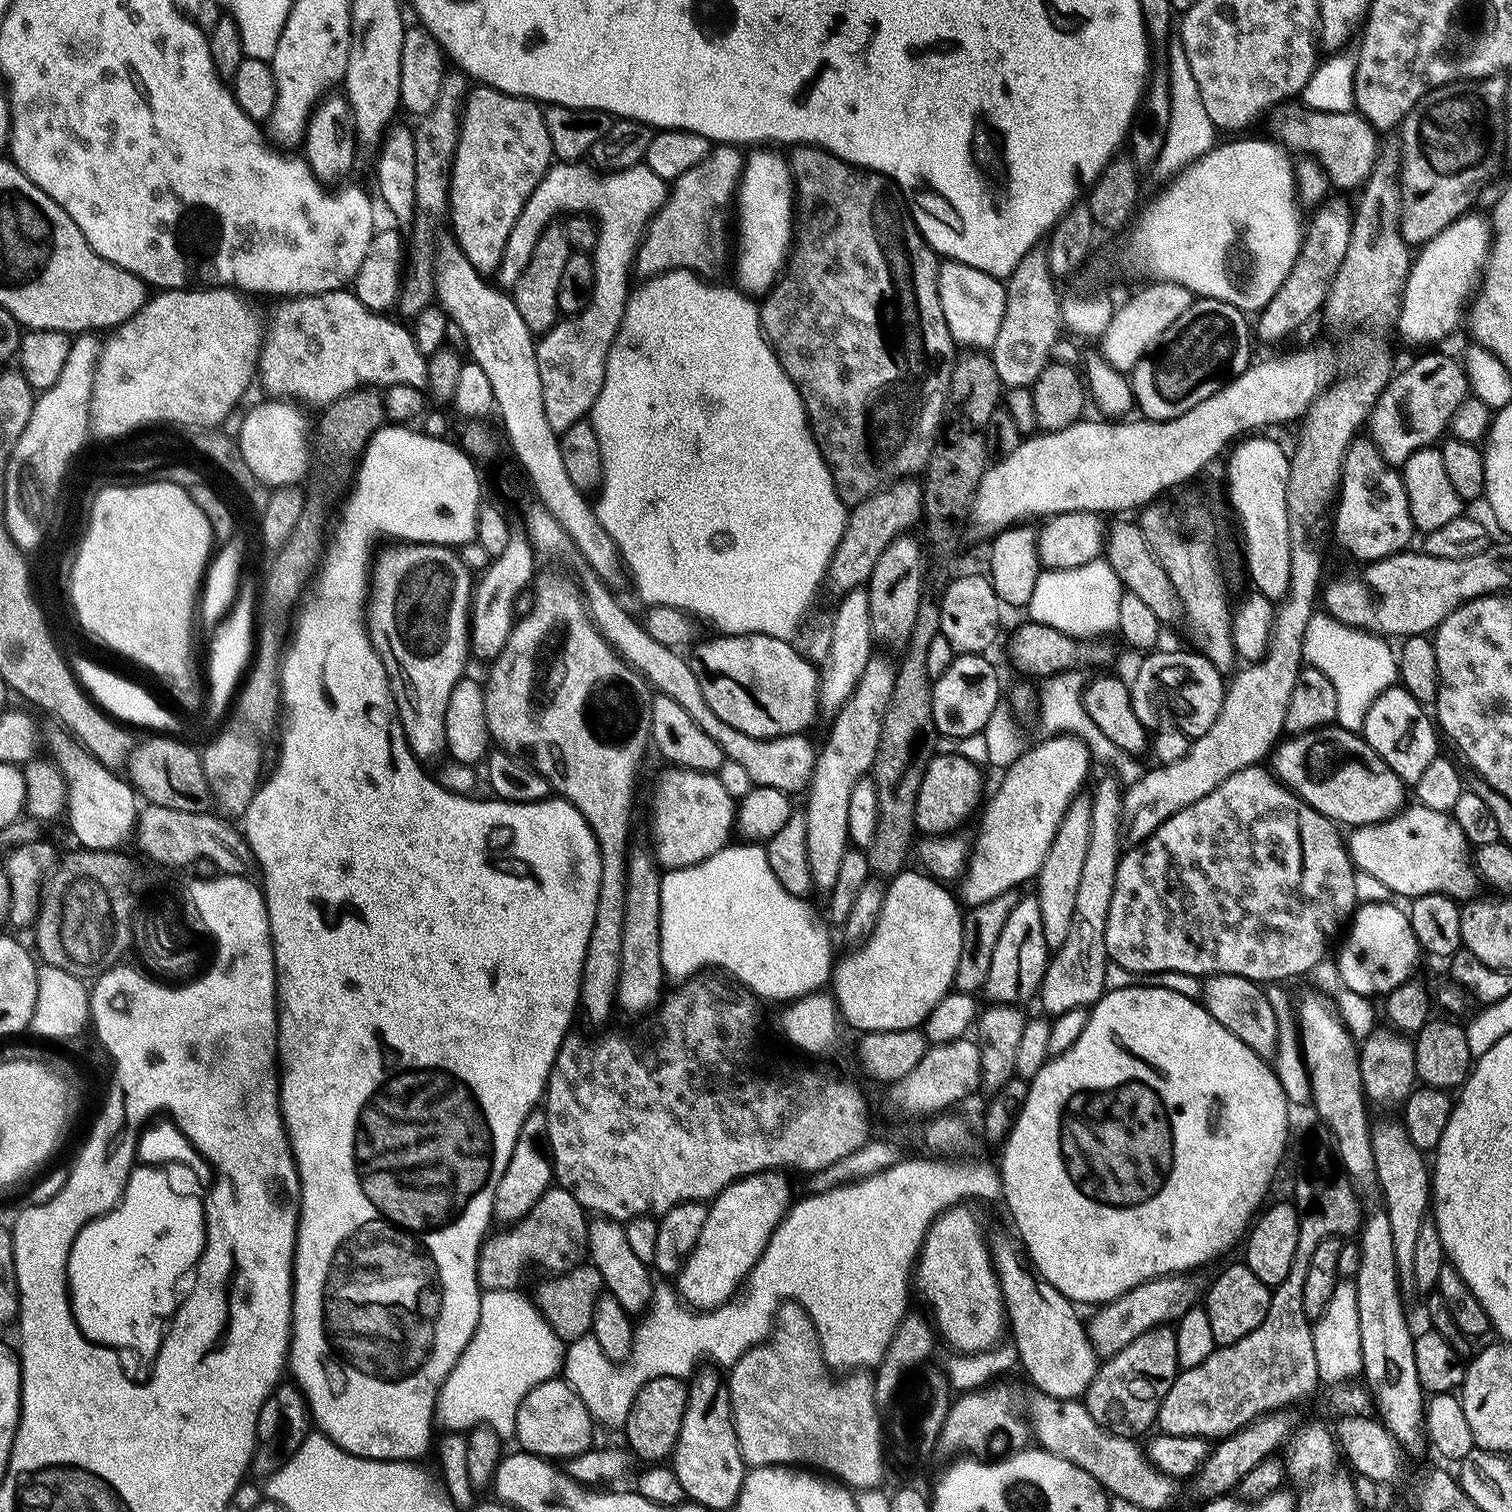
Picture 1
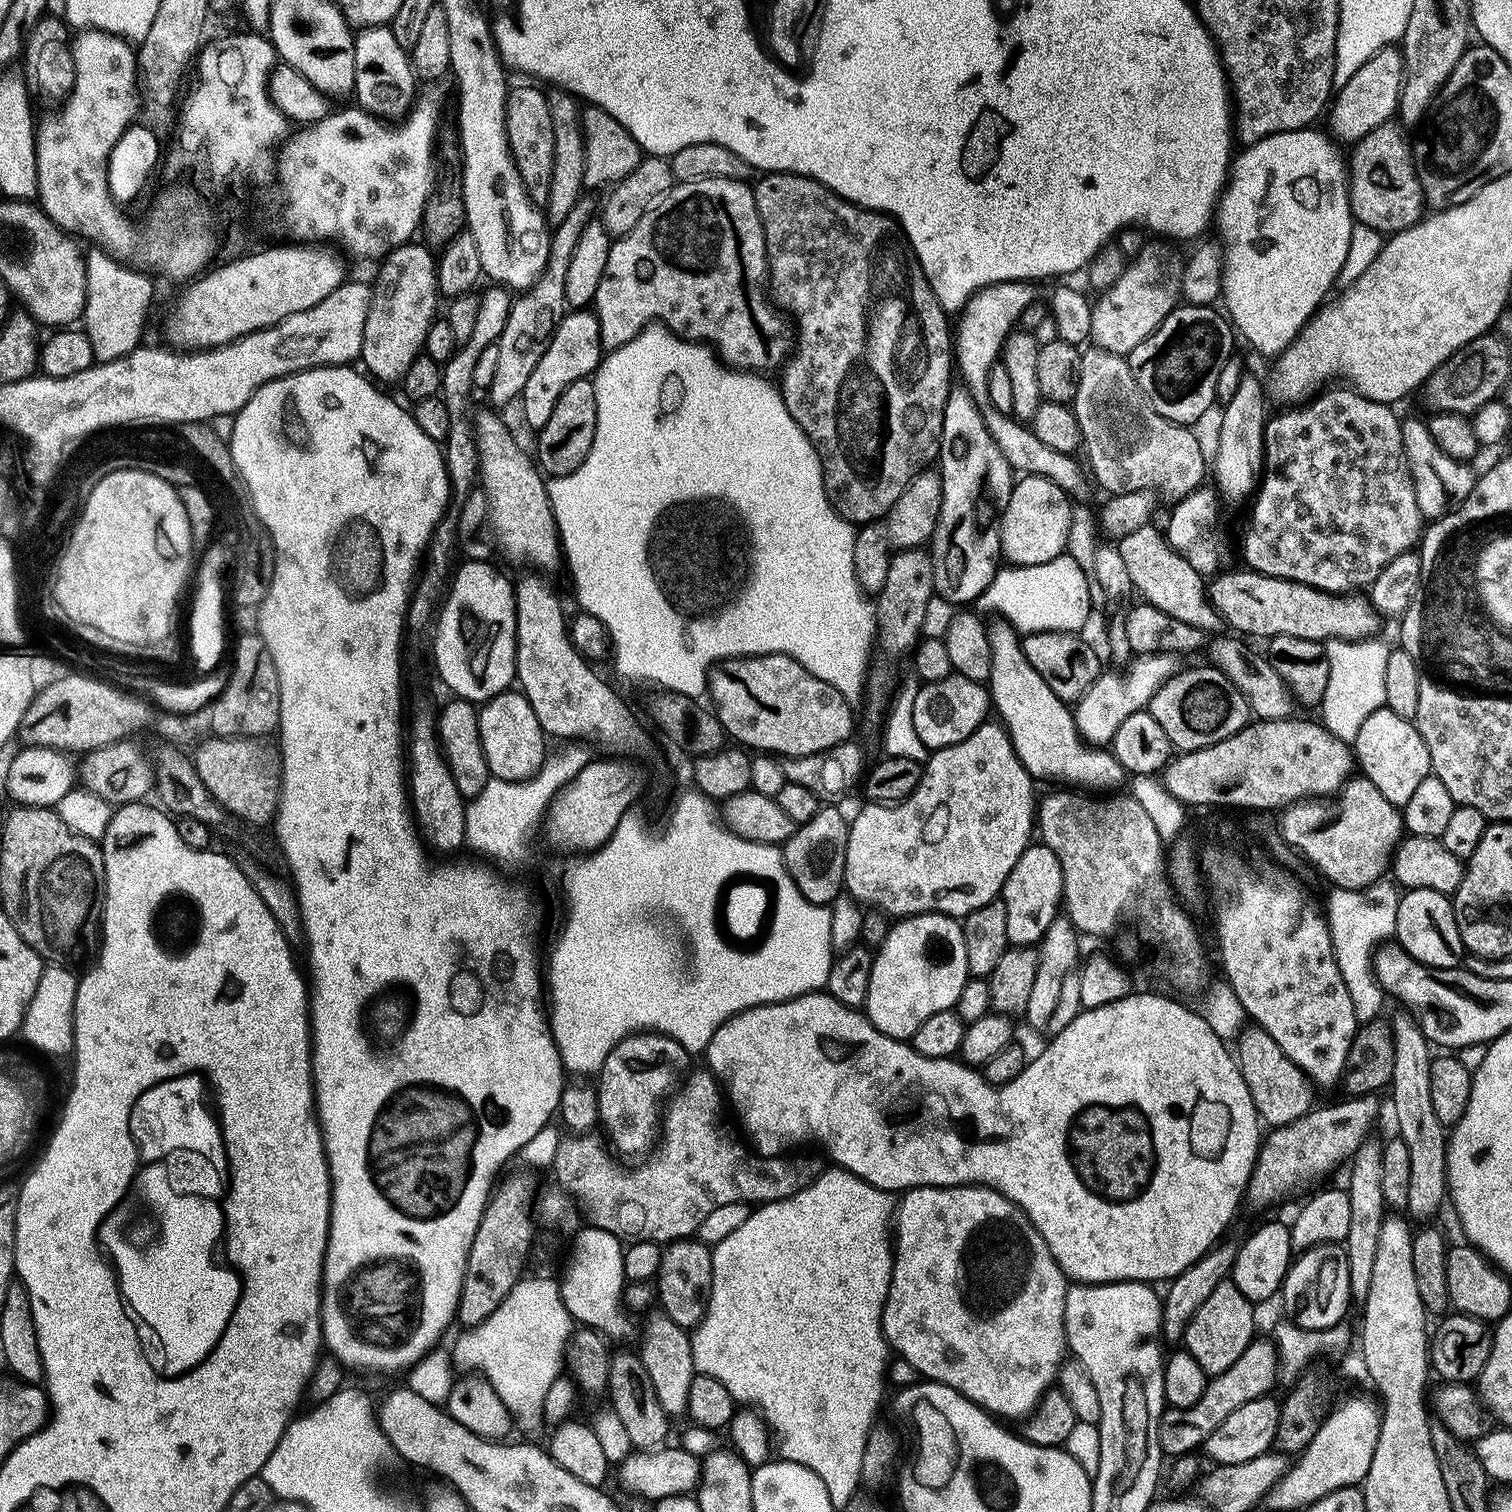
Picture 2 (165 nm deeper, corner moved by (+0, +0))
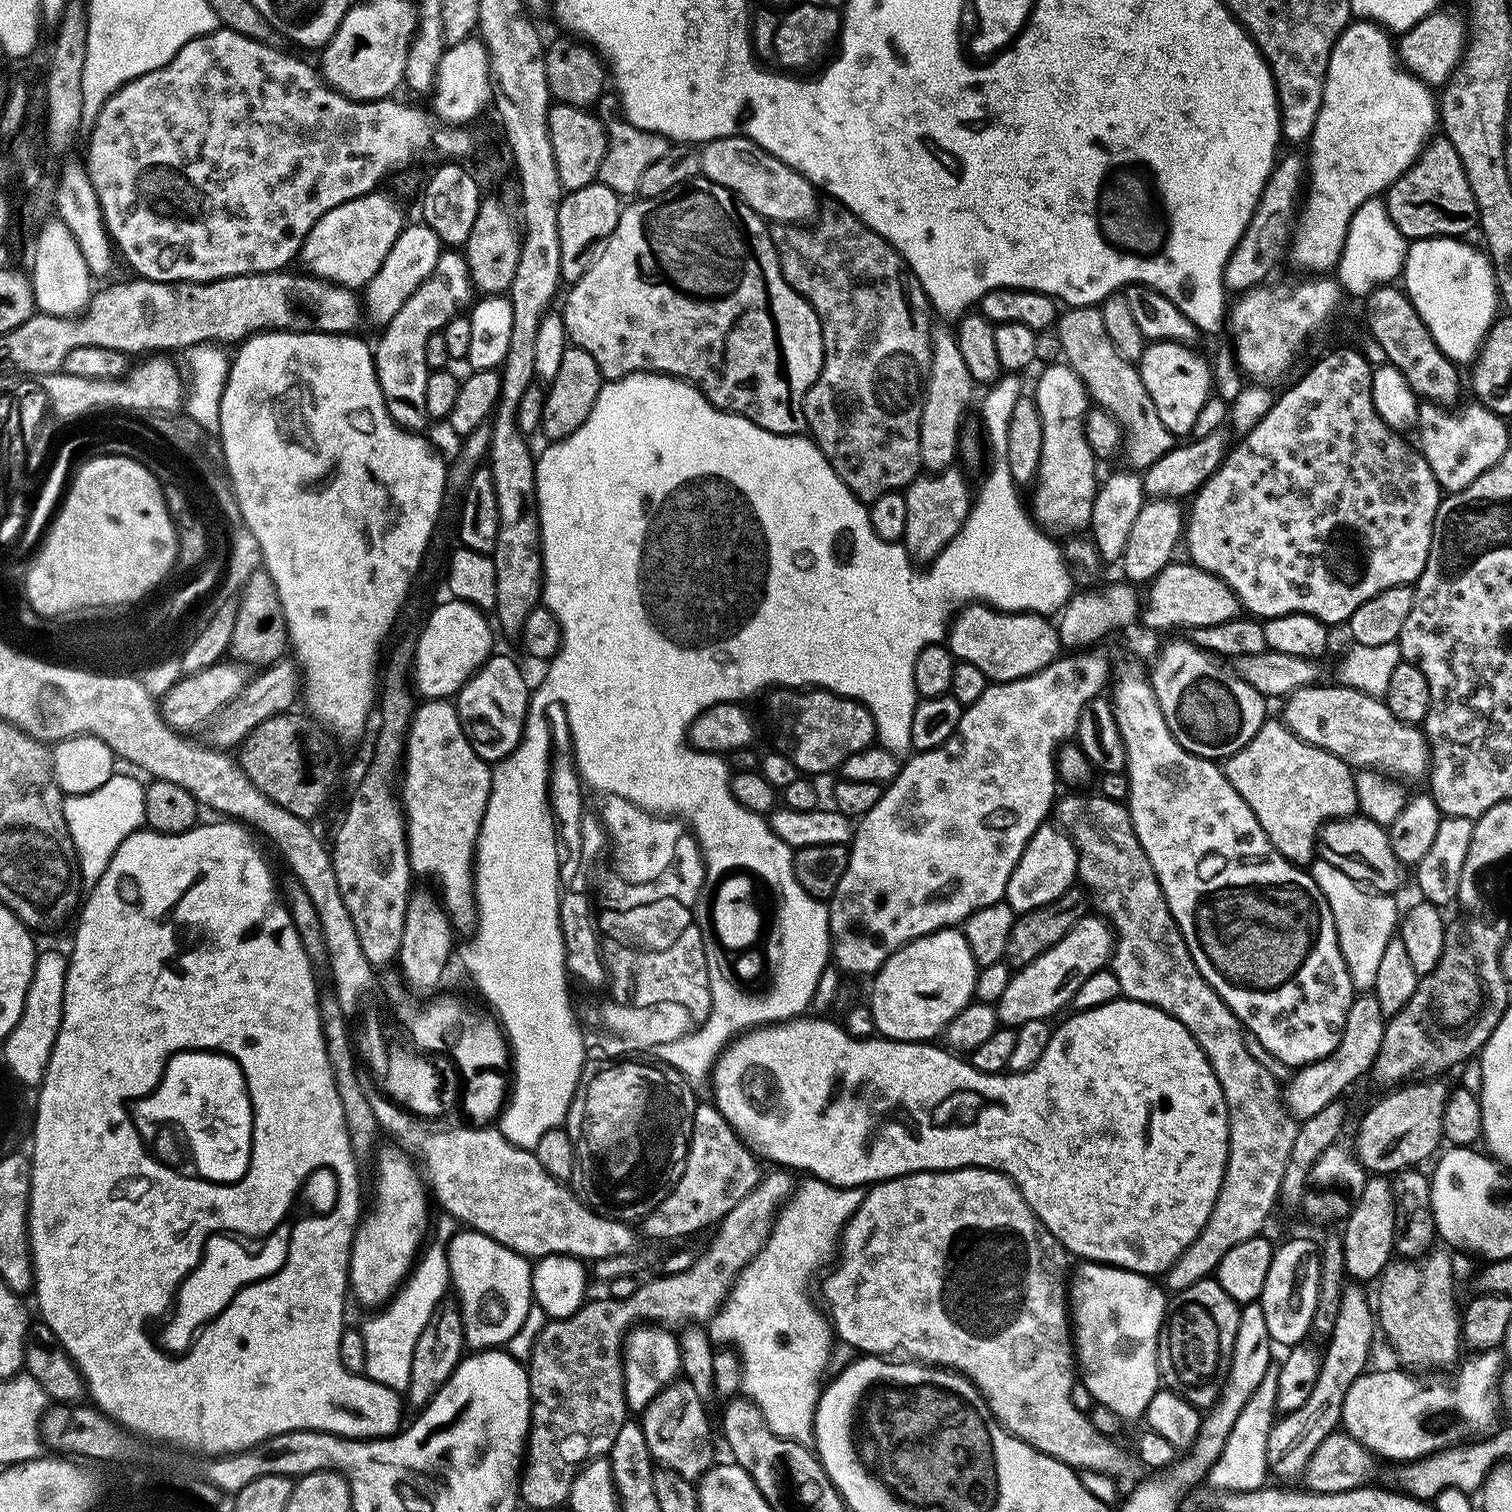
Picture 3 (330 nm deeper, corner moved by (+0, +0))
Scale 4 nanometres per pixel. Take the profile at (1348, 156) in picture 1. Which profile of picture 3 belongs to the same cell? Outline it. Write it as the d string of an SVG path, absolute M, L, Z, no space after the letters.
M1436 138L1425 144L1420 157L1388 187L1382 201L1388 209L1389 217L1393 220L1394 226L1408 242L1431 240L1434 236L1464 238L1469 235L1467 232L1471 228L1473 230L1477 227L1479 208L1475 204L1474 193L1467 181L1466 171L1463 170L1457 150L1454 150L1454 146L1445 138Z

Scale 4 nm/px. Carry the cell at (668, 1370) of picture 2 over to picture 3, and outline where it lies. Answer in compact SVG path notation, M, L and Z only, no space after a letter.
M677 1378L662 1389L642 1413L646 1446L653 1461L693 1482L699 1481L714 1463L712 1428L708 1425L708 1412L704 1408L707 1408L706 1402L698 1398L698 1390L694 1390L688 1380Z

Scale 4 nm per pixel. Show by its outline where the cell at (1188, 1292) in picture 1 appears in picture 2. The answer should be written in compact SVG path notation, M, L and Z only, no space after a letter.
M1375 1095L1344 1098L1341 1104L1328 1104L1325 1108L1313 1107L1312 1111L1281 1128L1272 1128L1263 1137L1252 1177L1244 1190L1243 1203L1252 1208L1268 1208L1280 1204L1311 1180L1327 1174L1344 1160L1347 1161L1361 1144L1369 1139L1368 1130L1380 1112Z

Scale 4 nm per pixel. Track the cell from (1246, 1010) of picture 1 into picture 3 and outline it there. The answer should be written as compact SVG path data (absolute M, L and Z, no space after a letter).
M1360 994L1353 999L1346 1026L1342 1030L1342 1038L1331 1054L1312 1064L1303 1065L1291 1073L1288 1084L1283 1085L1284 1104L1297 1121L1314 1118L1318 1110L1337 1103L1340 1095L1355 1080L1367 1077L1374 1066L1374 1058L1378 1058L1378 1046L1382 1046L1382 1034L1386 1018L1382 1014L1382 1006L1378 1006L1375 994Z

